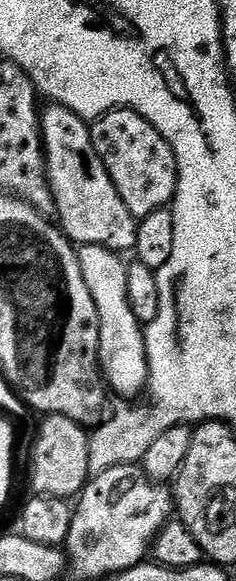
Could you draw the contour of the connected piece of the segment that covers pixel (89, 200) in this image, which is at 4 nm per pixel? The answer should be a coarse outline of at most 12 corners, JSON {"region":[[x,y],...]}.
{"region":[[62,104],[39,116],[61,231],[77,246],[137,247],[90,125]]}

